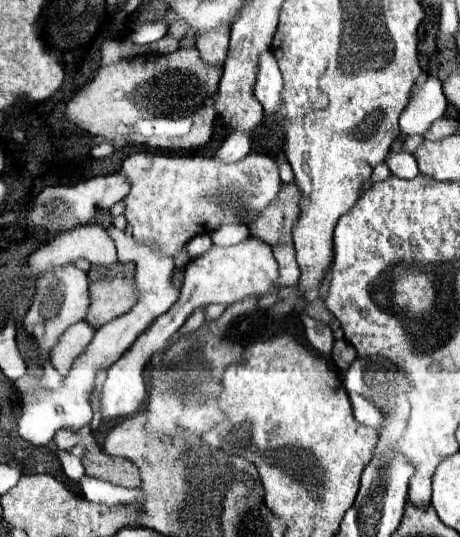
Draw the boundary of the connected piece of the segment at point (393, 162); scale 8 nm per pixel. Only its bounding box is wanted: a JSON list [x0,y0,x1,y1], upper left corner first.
[386,153,420,179]

